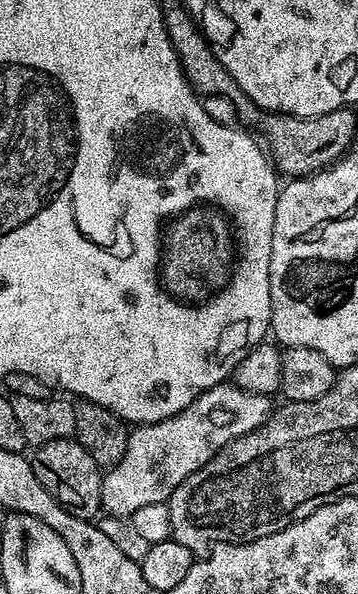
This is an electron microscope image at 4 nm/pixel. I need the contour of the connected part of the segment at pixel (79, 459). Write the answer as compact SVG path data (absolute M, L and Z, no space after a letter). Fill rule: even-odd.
M67 437L43 443L32 453L34 453L31 454L33 471L39 484L43 484L43 488L47 488L47 492L51 492L51 496L55 496L55 500L60 506L70 510L77 518L93 520L102 513L101 479L103 470L95 460L91 460L87 448L80 446L72 437Z

